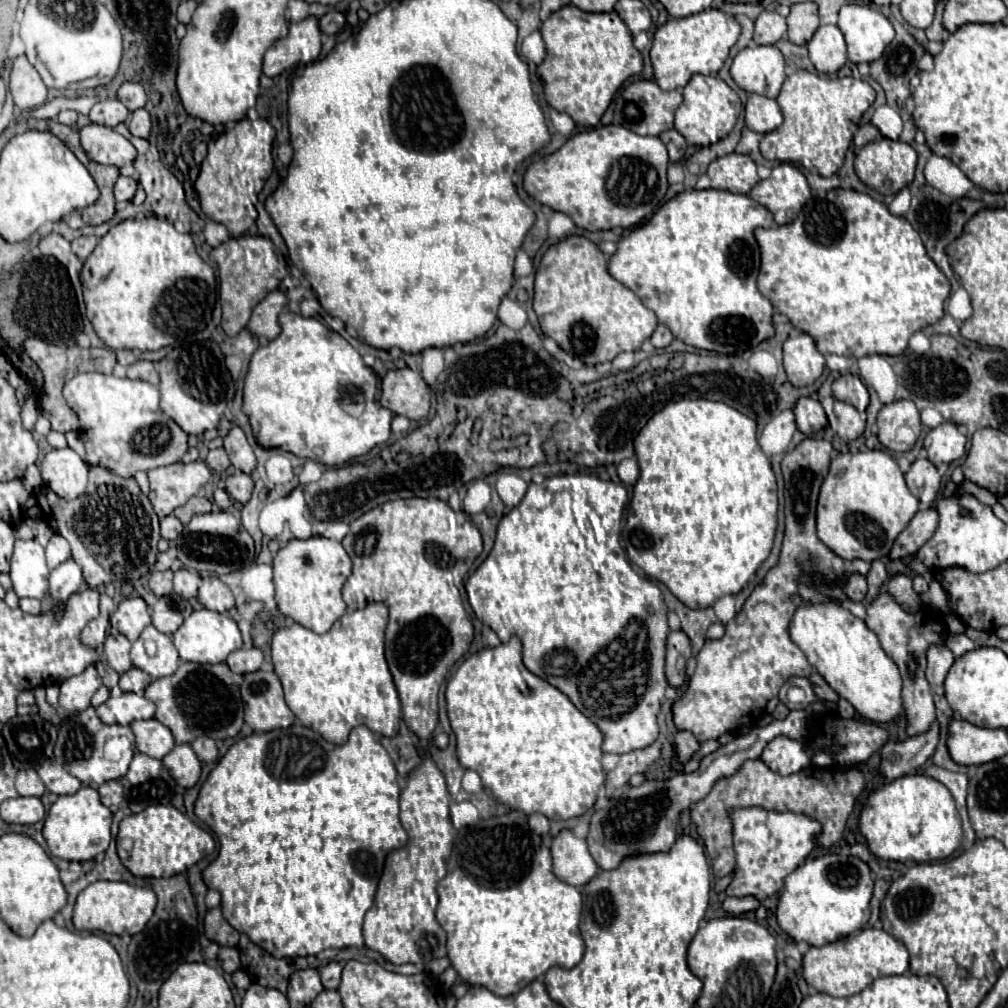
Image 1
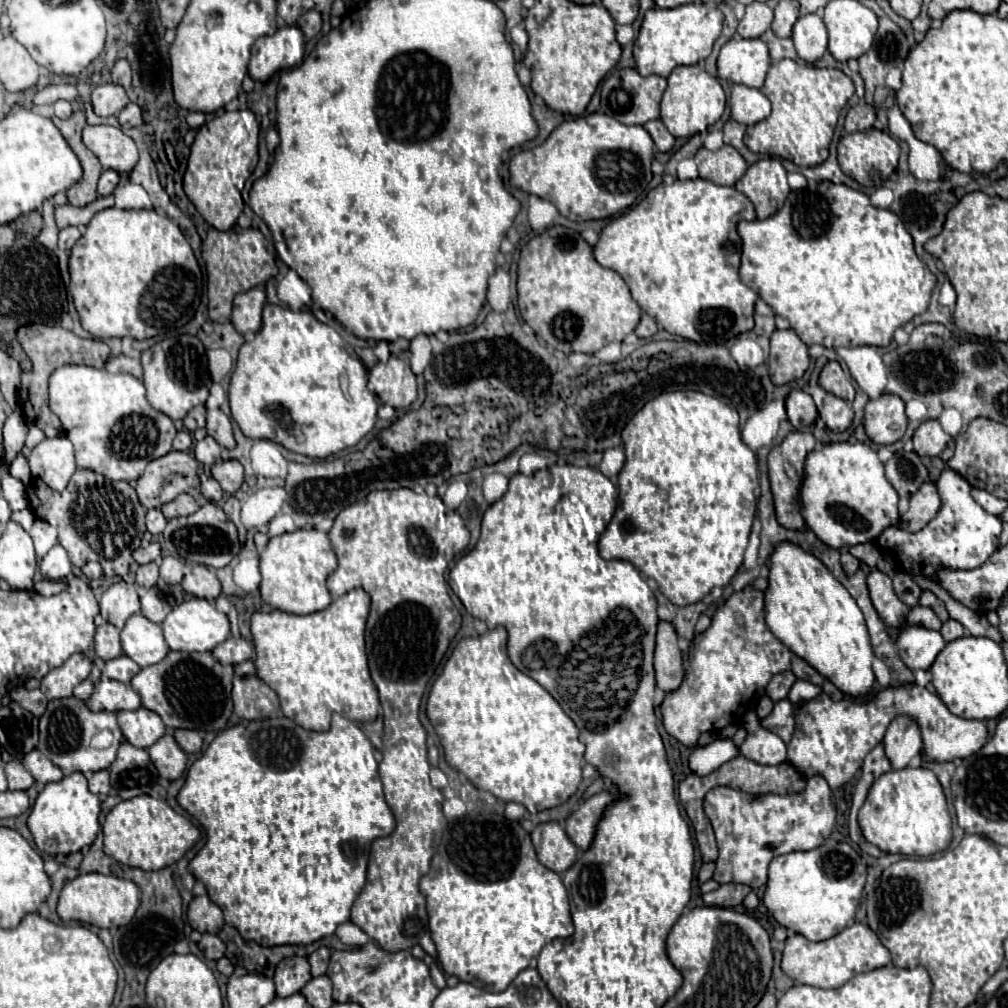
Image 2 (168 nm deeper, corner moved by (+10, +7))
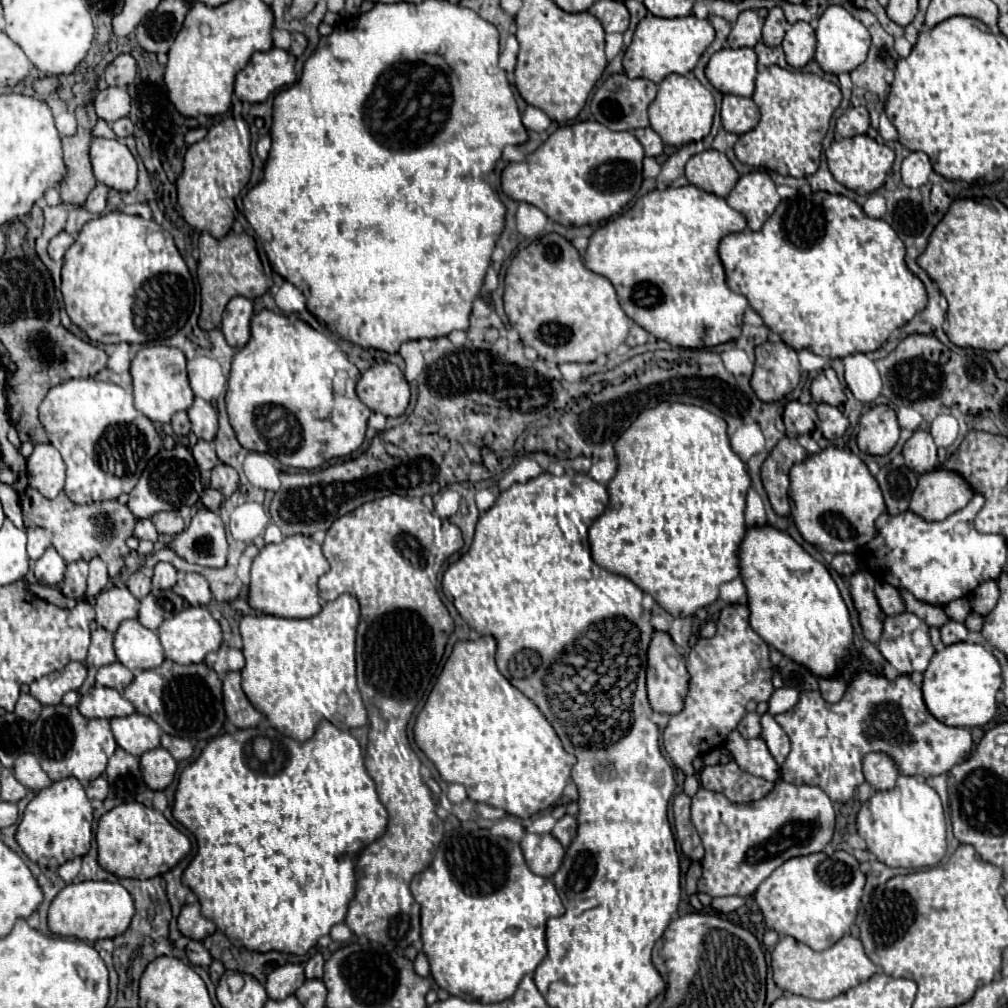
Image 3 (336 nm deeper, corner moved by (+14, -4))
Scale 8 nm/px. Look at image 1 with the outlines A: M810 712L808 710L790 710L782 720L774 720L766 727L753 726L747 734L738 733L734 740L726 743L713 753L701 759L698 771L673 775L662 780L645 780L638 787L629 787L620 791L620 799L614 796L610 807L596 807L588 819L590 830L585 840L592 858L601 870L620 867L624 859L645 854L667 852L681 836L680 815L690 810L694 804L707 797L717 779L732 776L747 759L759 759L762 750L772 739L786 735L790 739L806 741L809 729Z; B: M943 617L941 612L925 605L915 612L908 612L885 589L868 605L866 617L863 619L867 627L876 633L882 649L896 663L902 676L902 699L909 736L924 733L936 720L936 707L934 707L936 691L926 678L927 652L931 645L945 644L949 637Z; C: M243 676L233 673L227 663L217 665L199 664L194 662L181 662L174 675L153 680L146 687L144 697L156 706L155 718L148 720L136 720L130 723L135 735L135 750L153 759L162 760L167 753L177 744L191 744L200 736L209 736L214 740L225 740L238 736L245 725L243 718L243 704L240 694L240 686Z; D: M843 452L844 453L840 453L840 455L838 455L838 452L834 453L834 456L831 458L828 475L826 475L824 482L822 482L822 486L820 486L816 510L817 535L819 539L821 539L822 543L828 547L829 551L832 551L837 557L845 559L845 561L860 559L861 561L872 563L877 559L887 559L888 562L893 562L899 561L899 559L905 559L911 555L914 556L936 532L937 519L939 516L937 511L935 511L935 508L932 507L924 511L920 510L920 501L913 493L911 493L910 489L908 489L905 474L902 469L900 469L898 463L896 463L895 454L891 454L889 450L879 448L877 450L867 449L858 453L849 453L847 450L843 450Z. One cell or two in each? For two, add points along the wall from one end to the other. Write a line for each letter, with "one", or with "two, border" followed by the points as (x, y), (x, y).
A: one
B: one
C: two, border (154, 718), (159, 720), (171, 732), (176, 744)
D: two, border (919, 509), (893, 540), (891, 549), (886, 555), (887, 558)

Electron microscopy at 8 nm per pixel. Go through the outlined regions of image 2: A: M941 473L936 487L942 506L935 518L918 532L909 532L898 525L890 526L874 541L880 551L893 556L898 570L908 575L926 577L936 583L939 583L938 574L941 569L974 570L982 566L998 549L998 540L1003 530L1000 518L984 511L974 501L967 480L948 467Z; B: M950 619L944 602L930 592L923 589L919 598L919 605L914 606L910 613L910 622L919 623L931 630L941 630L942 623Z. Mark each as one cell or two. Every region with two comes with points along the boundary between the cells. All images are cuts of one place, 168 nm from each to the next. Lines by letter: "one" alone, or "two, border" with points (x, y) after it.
A: one
B: two, border (918, 605), (929, 607), (942, 622)

